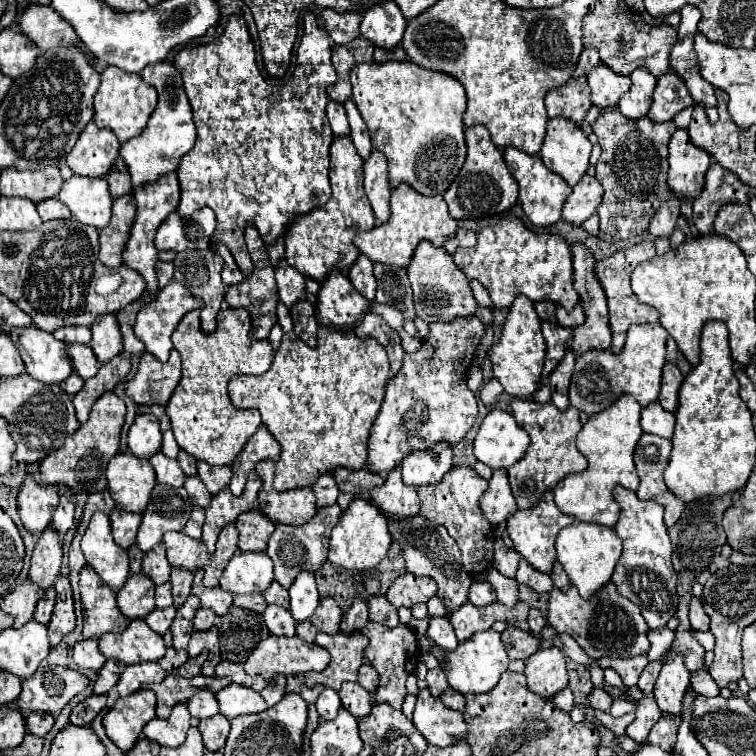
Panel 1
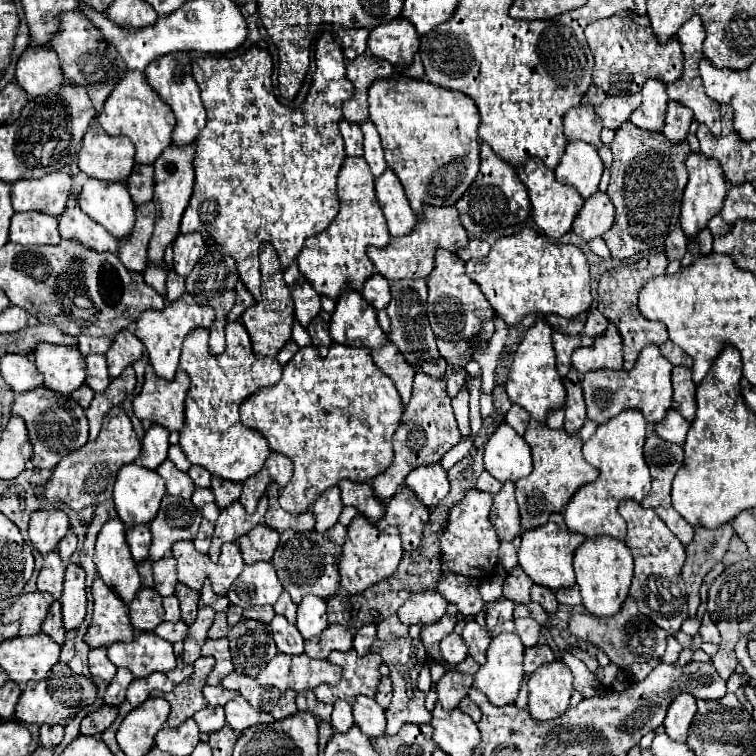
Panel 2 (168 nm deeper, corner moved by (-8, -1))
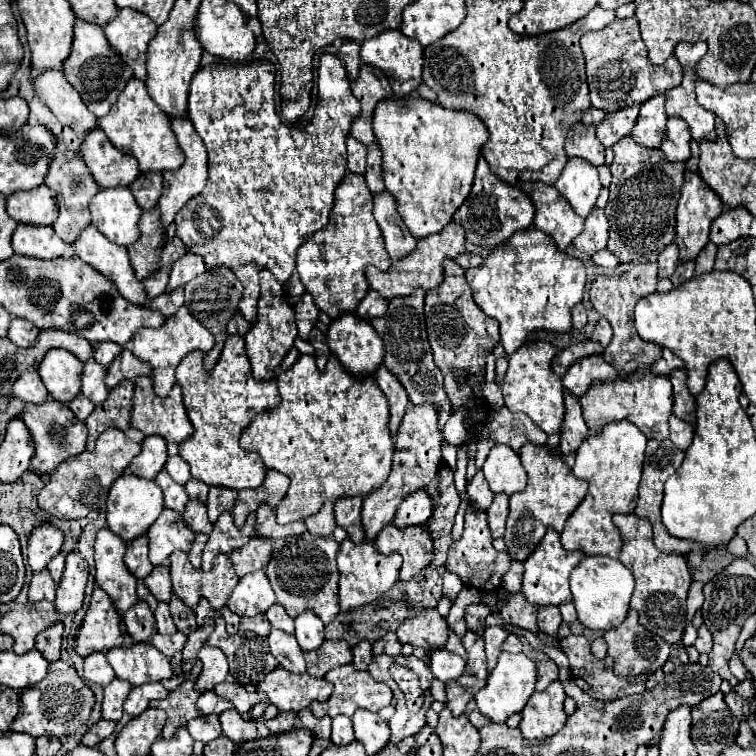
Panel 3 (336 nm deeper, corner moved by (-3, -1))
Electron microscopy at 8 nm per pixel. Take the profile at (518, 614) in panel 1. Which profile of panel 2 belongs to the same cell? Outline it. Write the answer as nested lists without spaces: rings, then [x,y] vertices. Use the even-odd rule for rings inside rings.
[[[470,619],[470,621],[466,621],[462,639],[464,639],[466,647],[468,647],[470,657],[474,657],[474,661],[476,661],[478,665],[486,663],[486,651],[491,642],[491,637],[487,630],[480,627],[474,619]]]

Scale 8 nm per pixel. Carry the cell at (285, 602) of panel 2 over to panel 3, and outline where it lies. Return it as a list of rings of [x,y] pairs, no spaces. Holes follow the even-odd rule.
[[[279,603],[271,605],[265,615],[267,615],[271,627],[283,629],[283,631],[287,631],[287,633],[293,633],[293,619],[287,615],[287,611],[283,609],[283,605],[279,605]]]

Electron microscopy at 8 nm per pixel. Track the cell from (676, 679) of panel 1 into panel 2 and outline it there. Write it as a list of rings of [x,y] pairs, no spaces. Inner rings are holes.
[[[680,693],[672,701],[672,705],[668,709],[668,715],[664,719],[666,735],[672,741],[686,743],[686,735],[688,735],[688,729],[690,729],[694,713],[696,713],[696,699],[690,693]]]

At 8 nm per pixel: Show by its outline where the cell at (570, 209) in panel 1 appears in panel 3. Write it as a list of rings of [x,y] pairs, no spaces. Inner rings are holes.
[[[593,207],[591,213],[585,217],[585,229],[573,239],[573,245],[583,253],[593,255],[595,251],[607,245],[607,239],[609,239],[609,221],[603,209]]]

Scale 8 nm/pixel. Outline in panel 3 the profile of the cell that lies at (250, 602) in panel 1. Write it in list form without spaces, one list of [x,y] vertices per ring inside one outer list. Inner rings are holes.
[[[263,613],[263,615],[257,615],[257,617],[243,617],[241,619],[241,629],[255,631],[257,635],[267,635],[271,625],[269,625],[269,621],[267,621],[267,617]]]

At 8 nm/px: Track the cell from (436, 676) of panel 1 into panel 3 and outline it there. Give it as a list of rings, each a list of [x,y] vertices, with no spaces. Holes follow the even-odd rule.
[[[463,673],[461,677],[445,683],[445,693],[447,693],[447,701],[445,707],[451,709],[453,715],[461,715],[467,707],[467,703],[473,699],[473,695],[485,685],[485,681],[479,681],[477,677]]]

